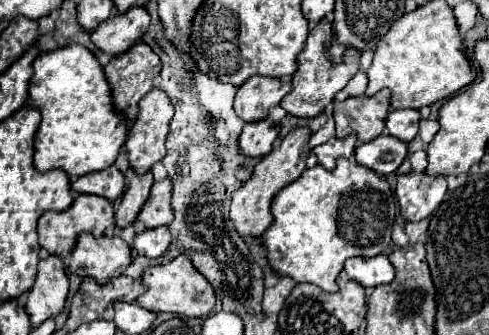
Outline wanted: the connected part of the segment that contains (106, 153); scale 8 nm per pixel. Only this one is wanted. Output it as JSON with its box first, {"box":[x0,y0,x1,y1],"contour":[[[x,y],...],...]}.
{"box":[26,44,128,202],"contour":[[[68,44],[40,54],[32,68],[34,74],[30,78],[26,104],[40,110],[42,116],[34,136],[36,170],[64,170],[68,176],[80,176],[72,182],[72,190],[76,194],[94,194],[114,202],[124,192],[124,176],[112,164],[126,140],[128,128],[126,120],[114,110],[112,92],[102,66],[88,48]]]}

